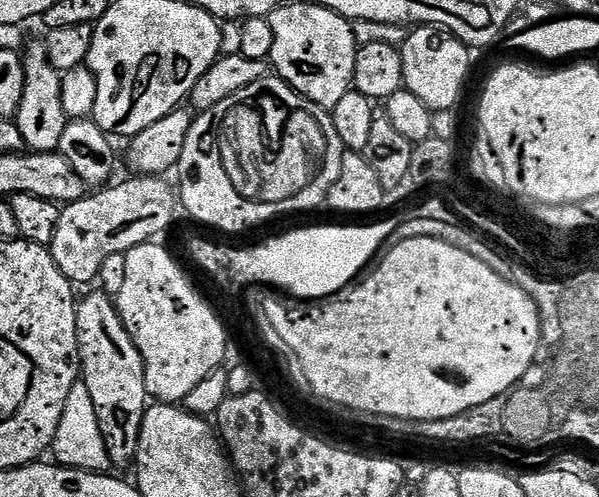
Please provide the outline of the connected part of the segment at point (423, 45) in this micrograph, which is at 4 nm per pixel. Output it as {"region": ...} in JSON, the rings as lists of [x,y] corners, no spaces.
{"region":[[[417,26],[400,45],[405,74],[405,87],[434,112],[456,109],[461,91],[469,80],[470,45],[464,44],[454,32],[436,26]]]}

